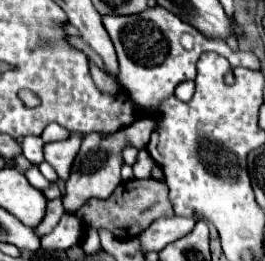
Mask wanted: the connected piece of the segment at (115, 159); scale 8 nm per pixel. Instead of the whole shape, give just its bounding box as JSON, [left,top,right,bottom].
[63,117,153,213]

